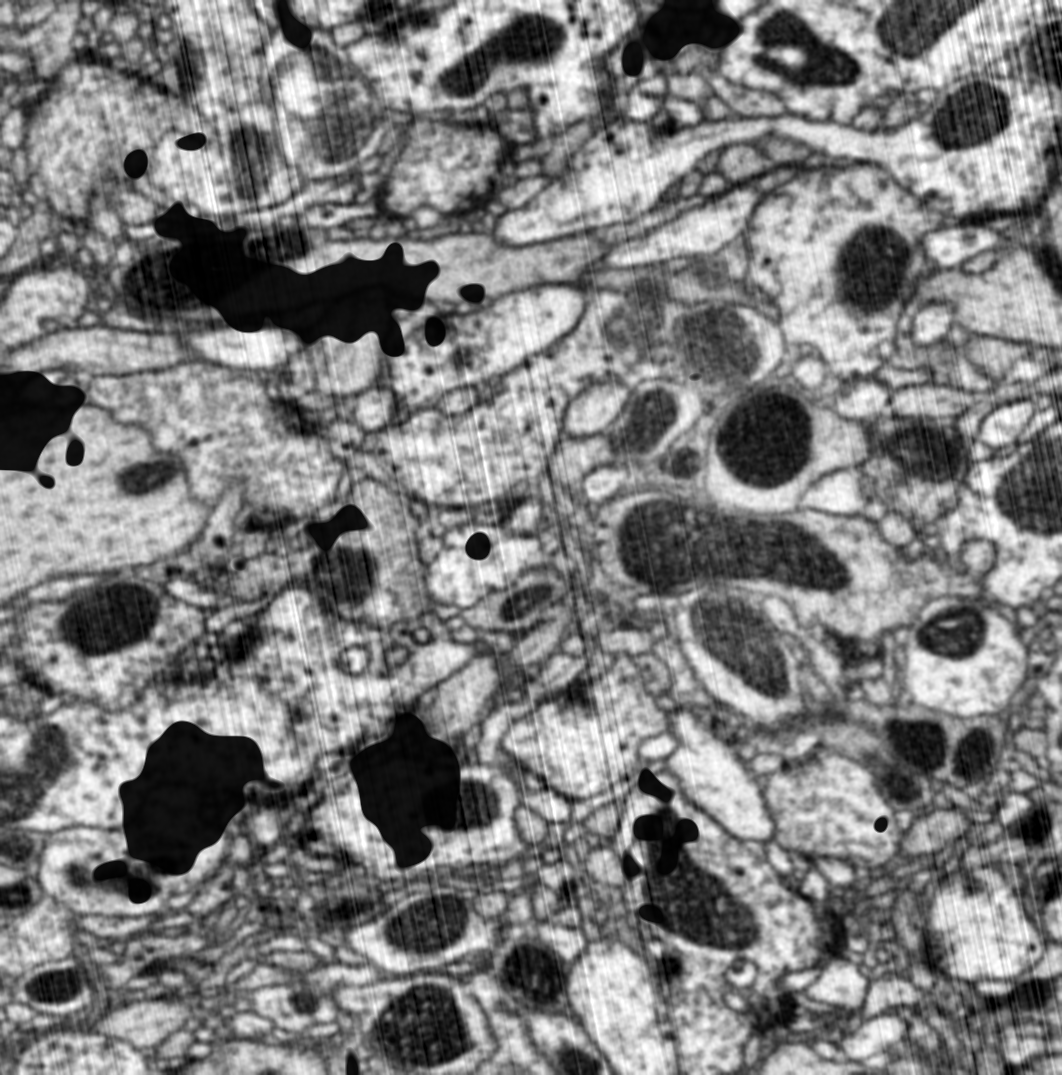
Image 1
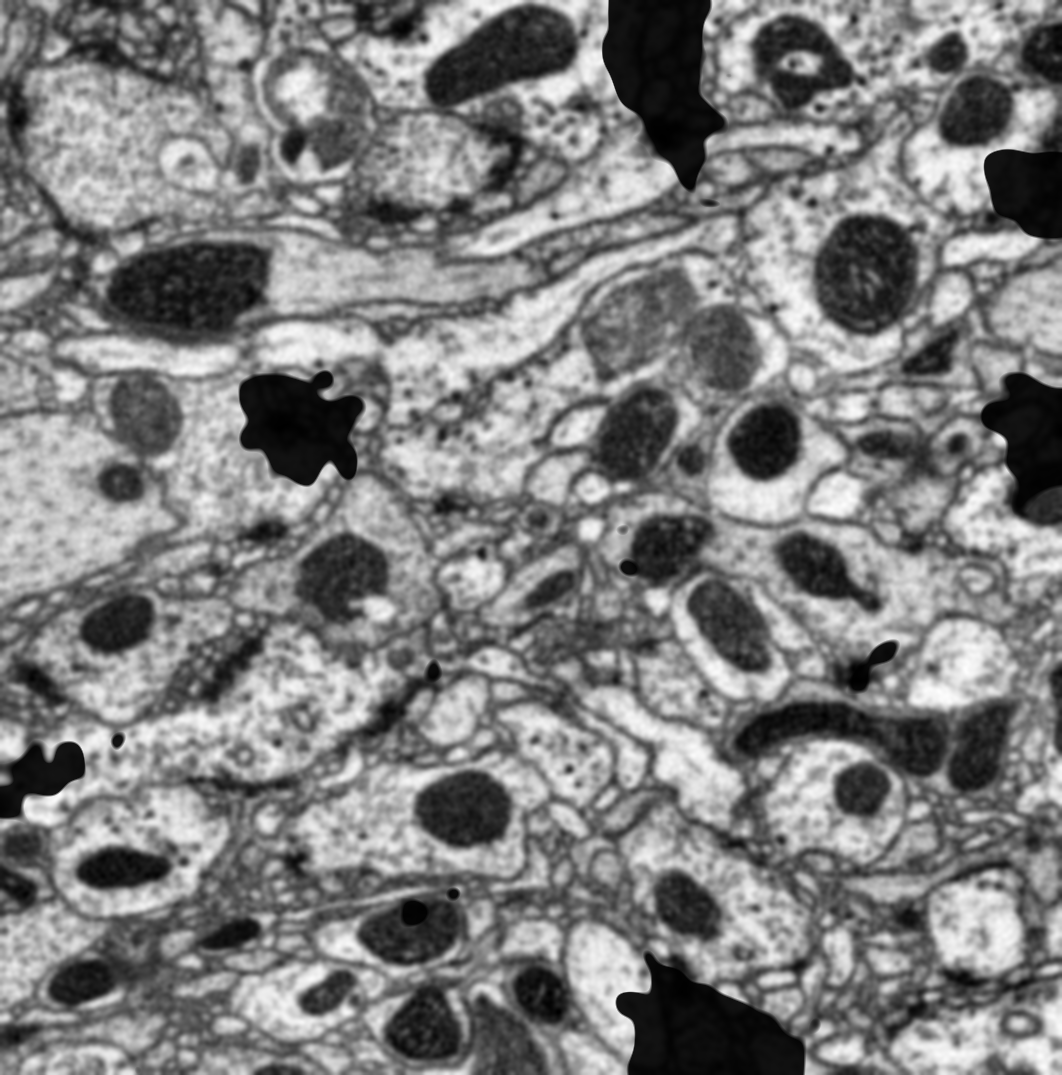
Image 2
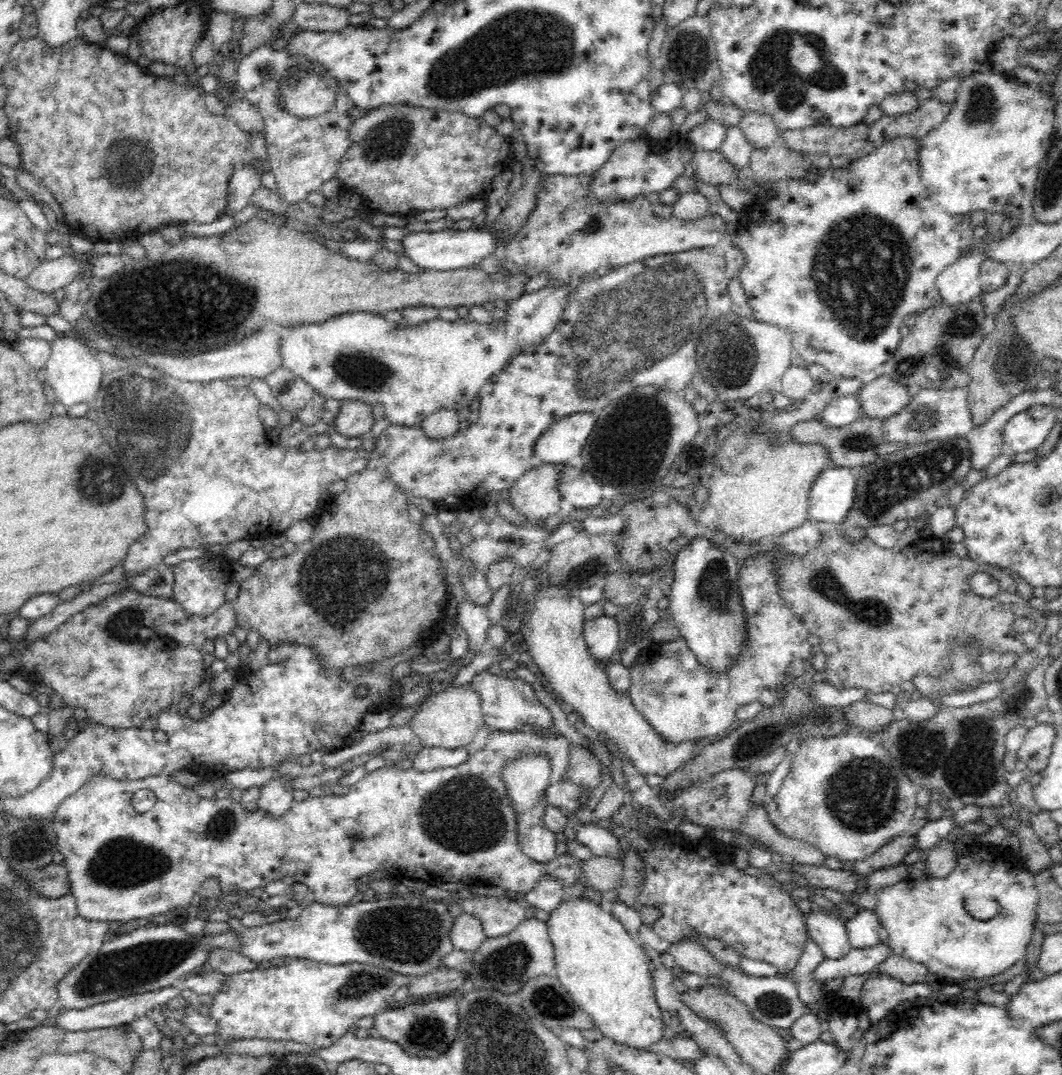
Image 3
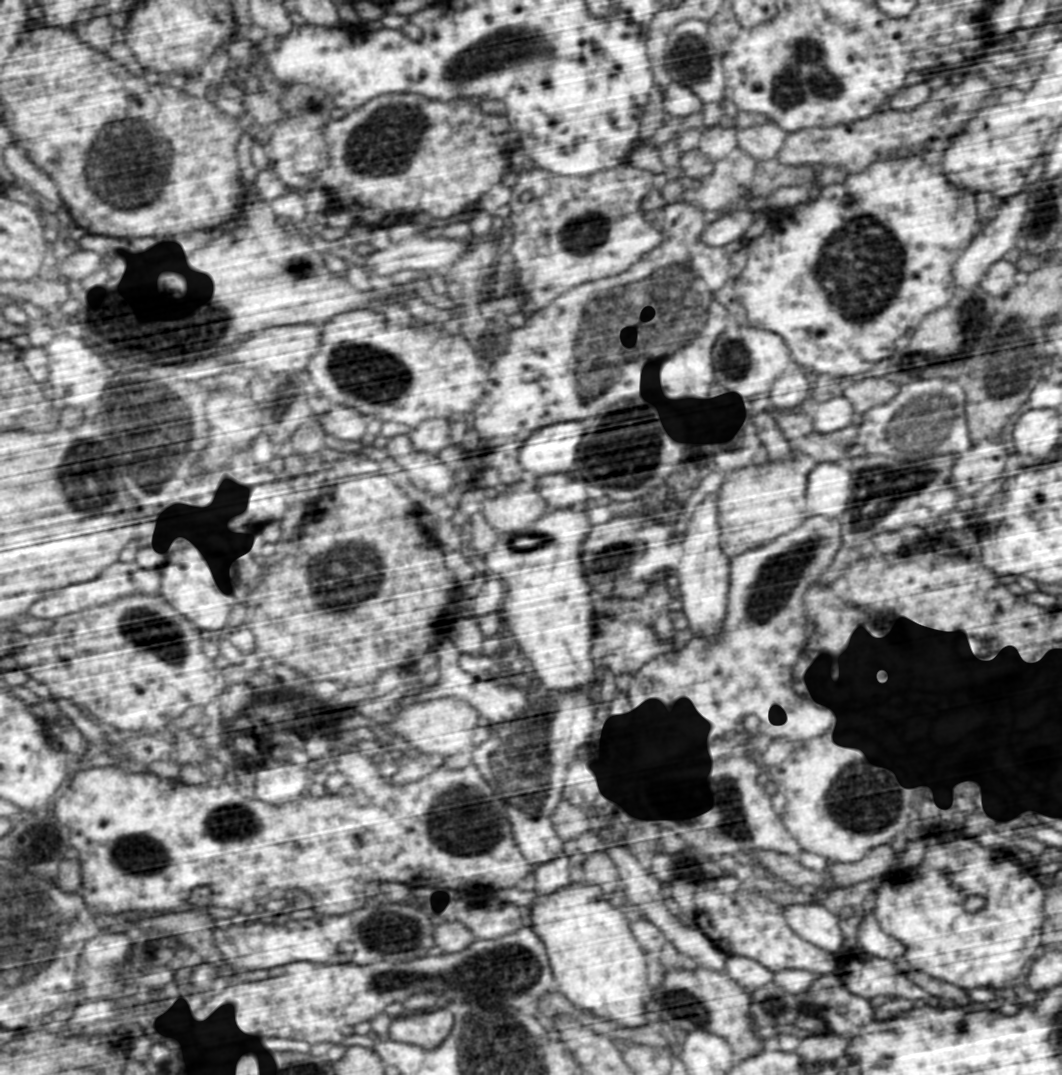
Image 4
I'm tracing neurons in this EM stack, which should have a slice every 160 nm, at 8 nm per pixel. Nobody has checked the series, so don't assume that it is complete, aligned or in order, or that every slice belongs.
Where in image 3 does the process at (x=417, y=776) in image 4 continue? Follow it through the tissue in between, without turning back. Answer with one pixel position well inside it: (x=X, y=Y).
(x=429, y=759)

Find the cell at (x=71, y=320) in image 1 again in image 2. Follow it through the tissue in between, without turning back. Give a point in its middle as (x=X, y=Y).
(x=33, y=340)

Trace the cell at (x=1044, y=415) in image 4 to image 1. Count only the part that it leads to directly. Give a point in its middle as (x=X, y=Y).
(x=1001, y=428)

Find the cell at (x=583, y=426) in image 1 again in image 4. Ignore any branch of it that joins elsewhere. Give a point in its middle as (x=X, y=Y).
(x=552, y=450)

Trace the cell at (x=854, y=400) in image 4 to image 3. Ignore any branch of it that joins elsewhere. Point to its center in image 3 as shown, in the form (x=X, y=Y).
(x=882, y=398)

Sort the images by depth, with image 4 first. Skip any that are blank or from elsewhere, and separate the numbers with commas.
4, 3, 2, 1

